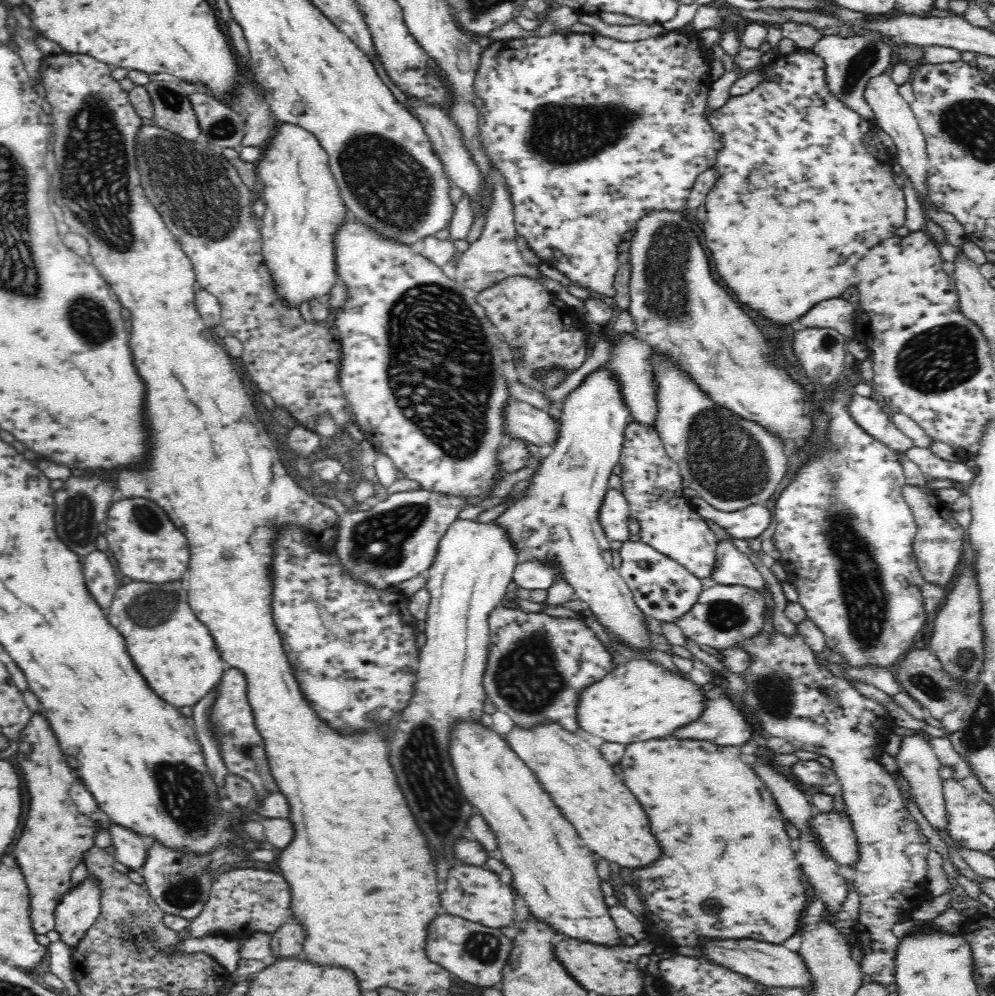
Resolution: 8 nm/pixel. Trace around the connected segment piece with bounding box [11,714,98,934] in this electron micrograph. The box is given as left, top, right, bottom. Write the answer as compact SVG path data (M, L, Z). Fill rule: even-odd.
M34 714L32 720L21 732L16 760L24 772L26 788L30 792L30 814L24 824L20 840L16 842L11 854L29 891L31 921L36 934L46 934L55 930L55 911L62 896L70 890L72 869L94 846L98 824L88 816L78 812L74 802L68 796L68 790L74 782L68 760L58 746L58 740L50 726L40 714Z

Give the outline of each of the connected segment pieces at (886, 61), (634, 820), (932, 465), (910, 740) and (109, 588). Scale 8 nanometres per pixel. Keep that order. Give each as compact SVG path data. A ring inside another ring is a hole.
M860 29L858 36L850 38L823 35L820 42L811 48L823 60L823 73L830 95L842 106L871 122L873 110L865 100L865 86L870 78L884 72L891 63L891 45L884 38L878 32Z
M542 724L532 730L513 726L508 733L510 746L534 770L554 804L574 824L583 844L609 863L626 870L640 870L662 860L664 852L650 830L650 820L634 794L616 776L610 762L582 736L570 734L557 724Z
M914 447L901 452L906 460L917 464L920 470L931 479L947 479L952 482L969 483L973 476L968 465L959 461L944 460L930 448Z
M917 733L914 735L908 734L908 736L902 737L901 749L895 756L895 763L897 769L900 769L900 774L902 774L902 776L906 778L906 782L910 784L910 792L912 792L914 802L920 809L920 812L922 812L922 816L926 818L926 822L928 822L934 830L938 830L938 832L942 832L942 834L948 836L950 819L948 819L948 809L946 809L943 798L944 781L940 778L940 774L938 774L943 764L936 756L932 745Z
M92 552L84 558L84 576L90 592L94 592L94 598L105 610L114 600L116 586L116 570L110 562L110 558L104 552Z

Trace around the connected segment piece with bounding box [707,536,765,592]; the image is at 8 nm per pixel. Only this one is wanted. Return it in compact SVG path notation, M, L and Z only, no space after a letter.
M728 536L724 540L719 540L714 564L715 567L711 570L712 576L707 580L707 584L740 585L761 592L762 585L765 583L762 575L749 557L736 547Z

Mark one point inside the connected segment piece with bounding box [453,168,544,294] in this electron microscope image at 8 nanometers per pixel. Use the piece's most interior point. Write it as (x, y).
(493, 257)

